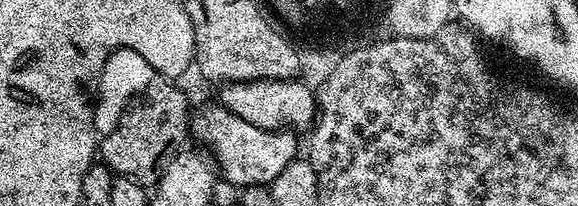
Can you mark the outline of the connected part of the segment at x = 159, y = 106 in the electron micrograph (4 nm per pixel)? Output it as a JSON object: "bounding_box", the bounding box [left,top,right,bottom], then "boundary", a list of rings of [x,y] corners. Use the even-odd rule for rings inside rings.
{"bounding_box":[100,83,191,187],"boundary":[[[165,83],[150,89],[140,100],[129,105],[115,131],[100,138],[100,160],[117,177],[125,177],[146,187],[156,186],[167,167],[186,148],[185,140],[191,137],[189,97],[173,85],[176,84]]]}

